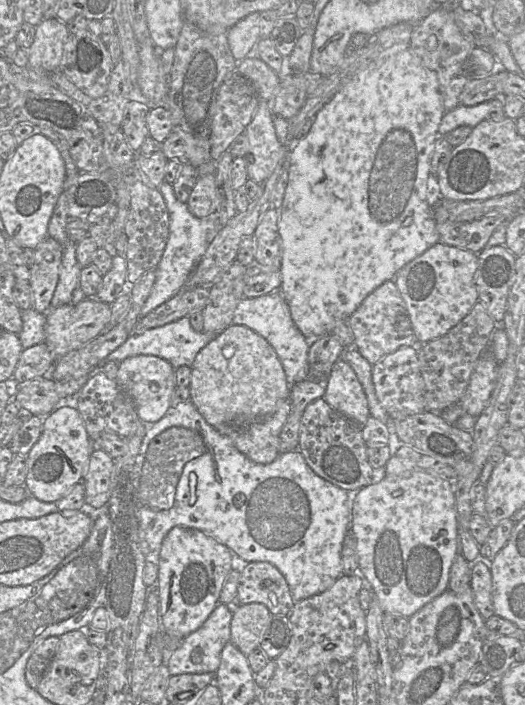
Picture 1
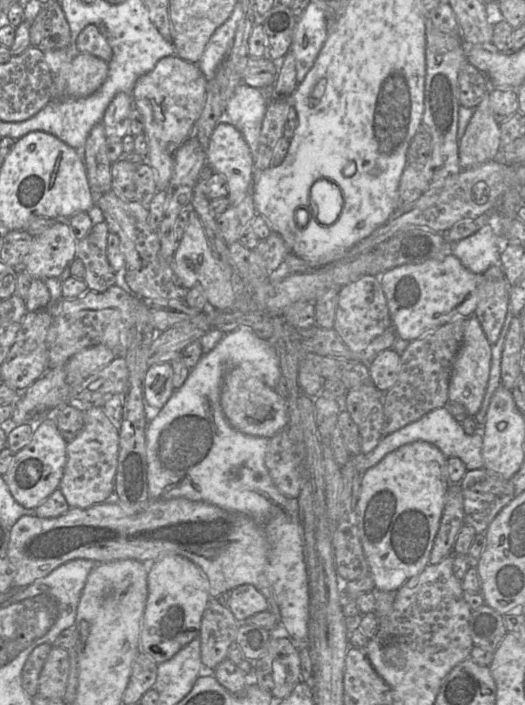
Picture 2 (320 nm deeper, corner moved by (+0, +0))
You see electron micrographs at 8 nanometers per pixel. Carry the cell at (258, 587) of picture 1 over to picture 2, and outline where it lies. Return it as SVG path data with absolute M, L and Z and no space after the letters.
M245 584L231 591L229 609L241 624L257 613L268 611L269 604L256 587Z

